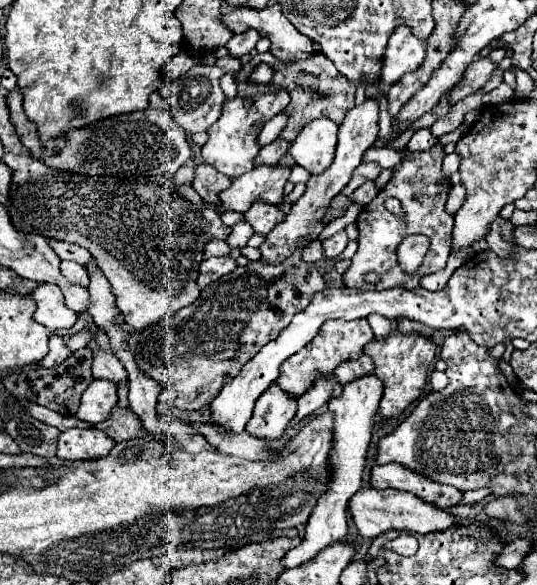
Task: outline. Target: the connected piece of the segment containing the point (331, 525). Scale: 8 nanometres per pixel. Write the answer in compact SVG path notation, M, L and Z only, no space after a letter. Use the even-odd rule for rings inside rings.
M373 373L357 377L349 381L343 387L343 393L335 399L329 401L329 411L335 413L335 439L333 439L333 449L331 449L331 461L333 461L333 481L329 485L329 491L321 501L317 501L305 529L305 537L301 545L293 547L291 551L285 553L281 559L281 565L285 569L299 567L303 563L309 563L317 557L319 551L325 547L343 541L347 535L347 503L349 499L361 489L361 473L365 467L365 455L367 447L371 441L371 431L373 431L373 415L379 409L379 401L383 397L383 381L379 381Z

